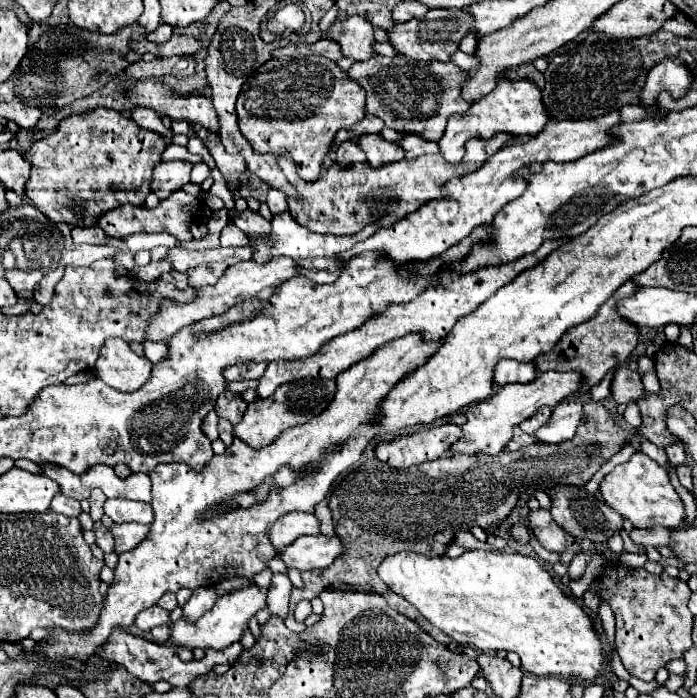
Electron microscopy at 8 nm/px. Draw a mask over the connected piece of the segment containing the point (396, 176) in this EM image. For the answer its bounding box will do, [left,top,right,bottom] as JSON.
[277,133,511,235]

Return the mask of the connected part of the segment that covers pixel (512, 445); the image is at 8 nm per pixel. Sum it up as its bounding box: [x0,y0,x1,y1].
[507,427,537,451]

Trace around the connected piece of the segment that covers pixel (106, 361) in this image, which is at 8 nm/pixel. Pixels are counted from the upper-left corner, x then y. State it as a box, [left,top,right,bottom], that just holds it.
[93,337,151,393]

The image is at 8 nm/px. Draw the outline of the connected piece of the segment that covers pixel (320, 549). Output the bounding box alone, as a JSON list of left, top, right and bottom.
[281,535,345,571]

